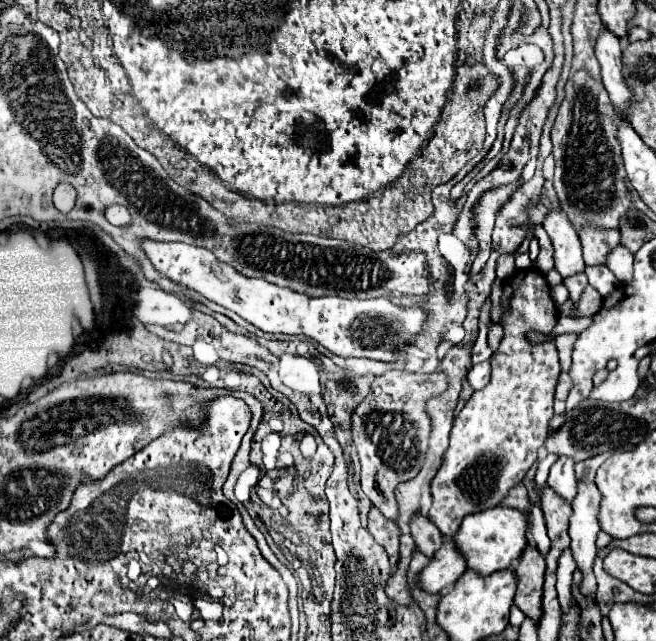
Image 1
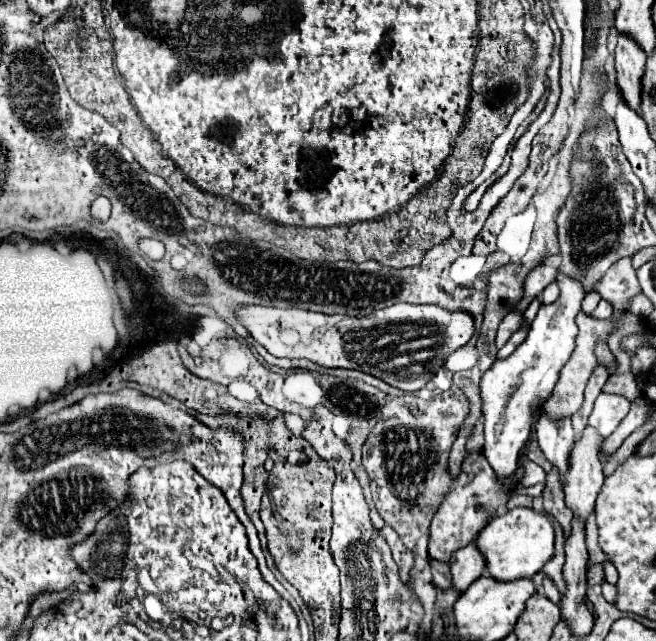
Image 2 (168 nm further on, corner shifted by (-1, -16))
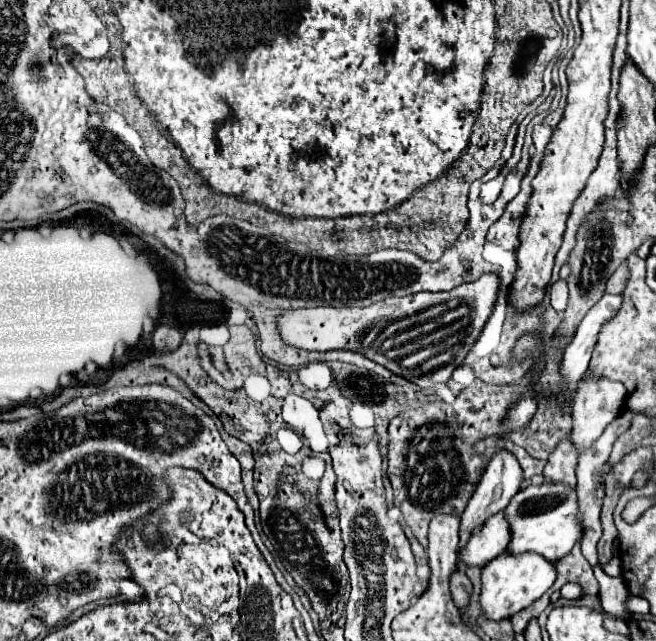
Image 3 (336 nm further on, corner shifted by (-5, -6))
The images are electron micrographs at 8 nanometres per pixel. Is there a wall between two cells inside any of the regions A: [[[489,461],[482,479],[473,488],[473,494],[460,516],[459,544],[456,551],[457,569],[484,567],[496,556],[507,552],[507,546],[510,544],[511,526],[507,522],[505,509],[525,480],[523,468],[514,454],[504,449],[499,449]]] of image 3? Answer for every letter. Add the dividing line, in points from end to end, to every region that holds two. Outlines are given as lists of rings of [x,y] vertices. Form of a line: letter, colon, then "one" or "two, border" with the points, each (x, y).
A: two, border (504, 511), (501, 510), (493, 513), (471, 532), (460, 553), (460, 561), (466, 567)

